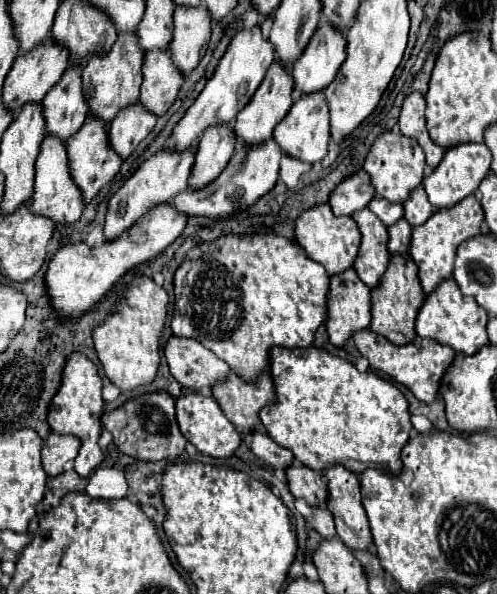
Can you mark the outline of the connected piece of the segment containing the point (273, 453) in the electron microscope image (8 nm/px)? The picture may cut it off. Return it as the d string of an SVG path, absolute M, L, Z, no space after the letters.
M256 427L254 435L252 435L252 443L250 443L250 449L256 457L260 457L266 465L274 467L274 469L286 469L294 463L294 455L292 451L276 445L264 427Z

